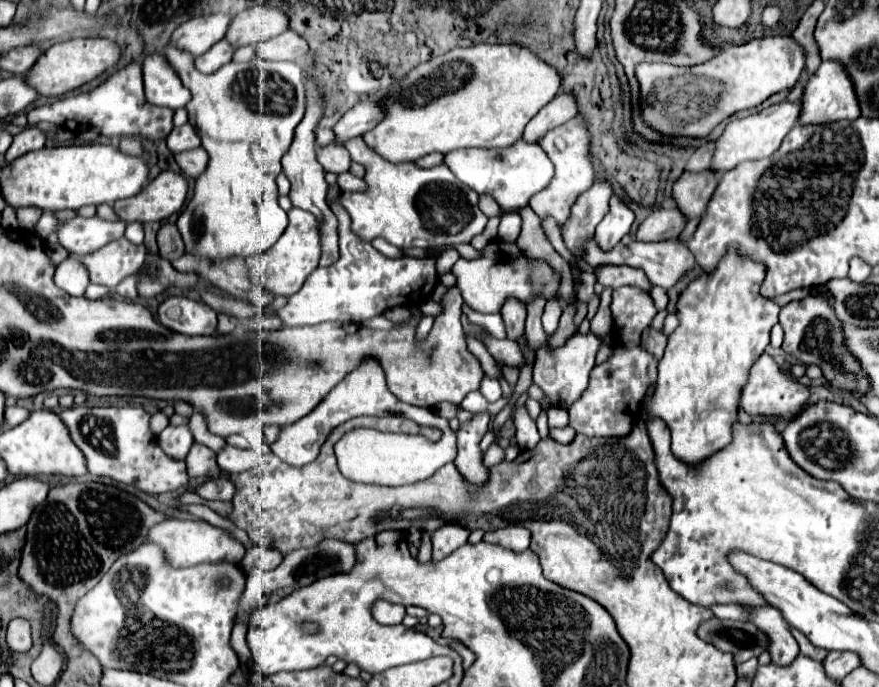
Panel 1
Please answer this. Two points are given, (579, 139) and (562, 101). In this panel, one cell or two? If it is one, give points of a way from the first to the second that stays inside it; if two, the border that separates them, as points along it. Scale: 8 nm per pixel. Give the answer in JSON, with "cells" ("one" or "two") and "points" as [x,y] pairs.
{"cells":"two","points":[[538,144],[548,133],[548,130],[556,129],[559,125],[570,121],[578,114]]}

